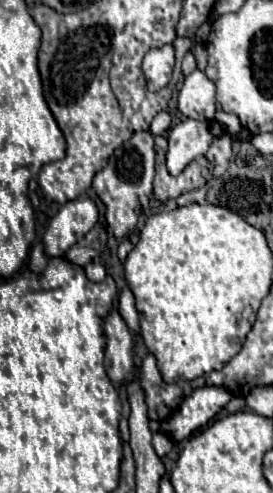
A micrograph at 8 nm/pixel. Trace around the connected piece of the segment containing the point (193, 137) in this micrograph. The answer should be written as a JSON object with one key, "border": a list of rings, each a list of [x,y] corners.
{"border":[[[184,120],[168,132],[168,158],[166,166],[170,174],[180,174],[196,156],[206,154],[214,140],[212,122],[208,120]]]}

